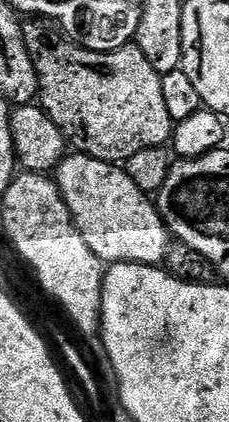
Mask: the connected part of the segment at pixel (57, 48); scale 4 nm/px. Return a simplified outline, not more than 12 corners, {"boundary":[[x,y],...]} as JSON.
{"boundary":[[37,21],[39,105],[74,152],[121,165],[175,122],[137,46]]}

